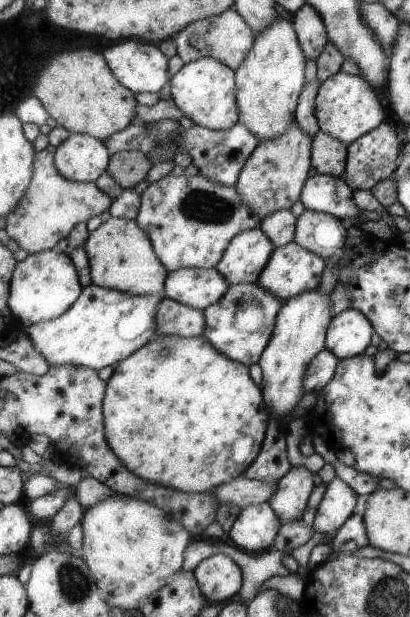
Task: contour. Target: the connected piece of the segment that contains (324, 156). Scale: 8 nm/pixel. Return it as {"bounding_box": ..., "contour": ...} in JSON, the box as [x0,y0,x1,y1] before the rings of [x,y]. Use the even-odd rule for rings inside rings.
{"bounding_box":[312,130,348,177],"contour":[[[319,130],[313,135],[312,164],[317,174],[342,177],[348,144],[333,139]]]}

